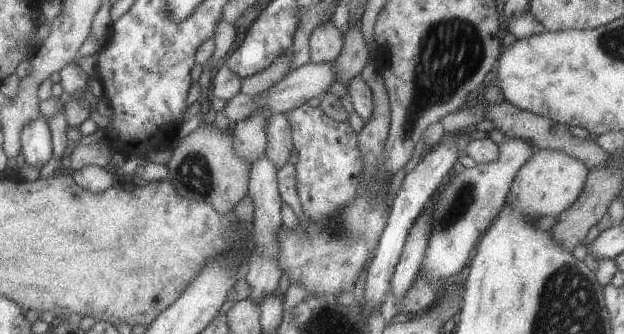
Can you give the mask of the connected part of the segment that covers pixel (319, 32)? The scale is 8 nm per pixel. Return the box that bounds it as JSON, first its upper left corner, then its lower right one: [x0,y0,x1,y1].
[308,19,343,62]

